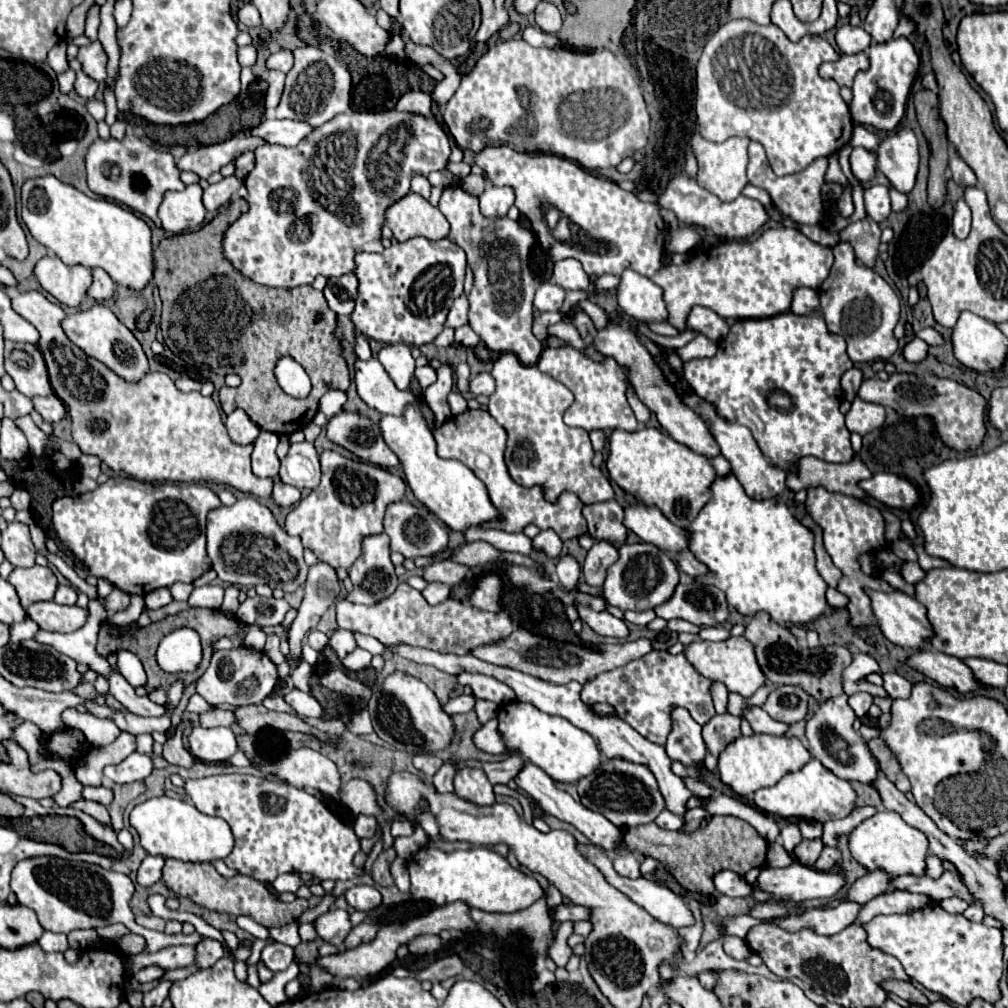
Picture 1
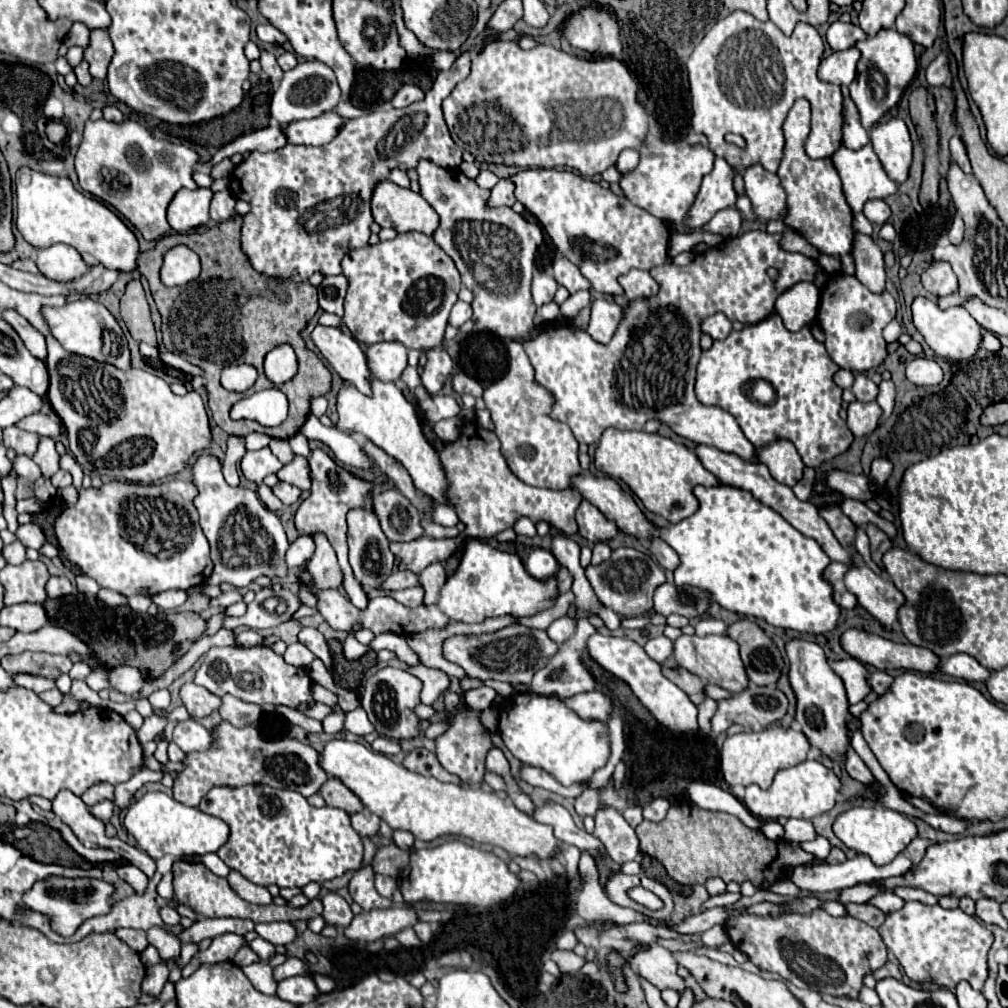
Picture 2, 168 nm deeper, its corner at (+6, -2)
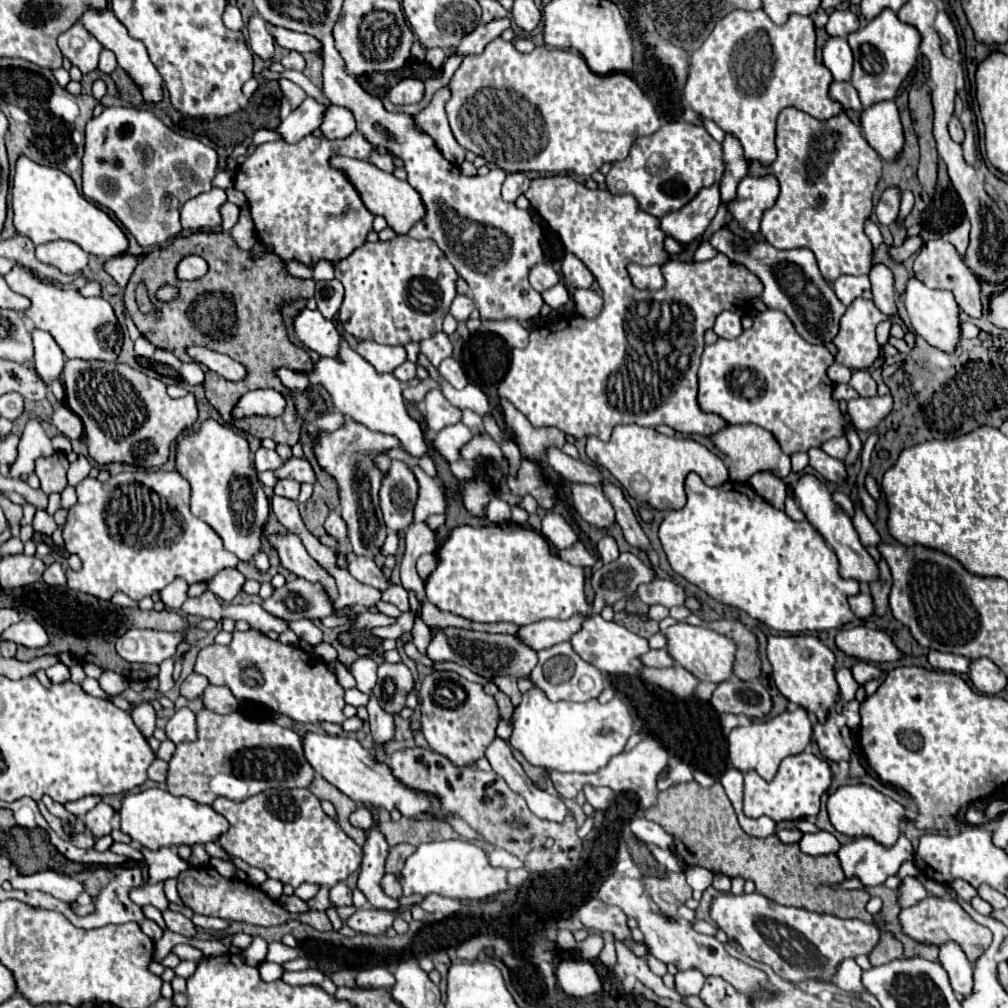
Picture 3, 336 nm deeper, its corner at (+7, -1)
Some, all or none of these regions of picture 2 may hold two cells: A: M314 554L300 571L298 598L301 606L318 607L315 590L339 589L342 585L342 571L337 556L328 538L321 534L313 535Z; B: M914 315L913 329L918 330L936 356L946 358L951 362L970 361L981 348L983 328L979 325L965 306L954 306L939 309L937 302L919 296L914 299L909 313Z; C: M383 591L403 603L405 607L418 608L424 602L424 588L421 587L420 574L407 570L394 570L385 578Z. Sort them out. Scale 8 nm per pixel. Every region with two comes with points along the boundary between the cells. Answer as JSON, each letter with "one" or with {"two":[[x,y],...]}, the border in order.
{"A":"one","B":"one","C":{"two":[[420,586],[402,588],[385,591]]}}

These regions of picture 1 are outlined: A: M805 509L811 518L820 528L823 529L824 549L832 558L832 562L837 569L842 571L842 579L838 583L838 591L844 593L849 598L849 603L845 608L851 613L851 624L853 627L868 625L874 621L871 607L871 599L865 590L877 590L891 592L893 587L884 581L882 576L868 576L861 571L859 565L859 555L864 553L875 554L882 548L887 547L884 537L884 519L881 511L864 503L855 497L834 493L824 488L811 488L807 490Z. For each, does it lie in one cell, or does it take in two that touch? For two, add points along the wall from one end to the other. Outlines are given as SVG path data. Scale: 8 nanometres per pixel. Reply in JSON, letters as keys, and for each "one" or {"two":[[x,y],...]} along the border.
{"A":"one"}

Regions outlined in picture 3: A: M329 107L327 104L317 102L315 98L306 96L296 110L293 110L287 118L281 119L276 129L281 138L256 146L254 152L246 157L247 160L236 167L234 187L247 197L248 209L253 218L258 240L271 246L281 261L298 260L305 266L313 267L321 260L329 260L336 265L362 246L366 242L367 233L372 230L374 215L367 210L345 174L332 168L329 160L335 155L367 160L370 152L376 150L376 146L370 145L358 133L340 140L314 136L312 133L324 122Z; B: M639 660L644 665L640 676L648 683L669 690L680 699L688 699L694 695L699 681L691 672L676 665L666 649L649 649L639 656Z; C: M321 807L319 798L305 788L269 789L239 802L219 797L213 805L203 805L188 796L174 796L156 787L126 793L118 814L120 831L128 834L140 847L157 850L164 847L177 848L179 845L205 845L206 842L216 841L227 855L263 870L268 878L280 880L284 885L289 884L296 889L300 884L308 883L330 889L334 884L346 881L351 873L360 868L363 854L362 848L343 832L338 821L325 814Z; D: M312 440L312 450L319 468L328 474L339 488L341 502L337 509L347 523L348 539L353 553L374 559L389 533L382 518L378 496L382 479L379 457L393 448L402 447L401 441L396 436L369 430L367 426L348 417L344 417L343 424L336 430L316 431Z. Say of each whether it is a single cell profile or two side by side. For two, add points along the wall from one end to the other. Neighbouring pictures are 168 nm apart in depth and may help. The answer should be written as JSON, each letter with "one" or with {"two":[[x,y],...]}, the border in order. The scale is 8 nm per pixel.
{"A":{"two":[[311,134],[309,133],[294,142],[281,138]]},"B":{"two":[[675,665],[662,668],[644,667]]},"C":{"two":[[212,805],[229,824],[217,841]]},"D":"one"}

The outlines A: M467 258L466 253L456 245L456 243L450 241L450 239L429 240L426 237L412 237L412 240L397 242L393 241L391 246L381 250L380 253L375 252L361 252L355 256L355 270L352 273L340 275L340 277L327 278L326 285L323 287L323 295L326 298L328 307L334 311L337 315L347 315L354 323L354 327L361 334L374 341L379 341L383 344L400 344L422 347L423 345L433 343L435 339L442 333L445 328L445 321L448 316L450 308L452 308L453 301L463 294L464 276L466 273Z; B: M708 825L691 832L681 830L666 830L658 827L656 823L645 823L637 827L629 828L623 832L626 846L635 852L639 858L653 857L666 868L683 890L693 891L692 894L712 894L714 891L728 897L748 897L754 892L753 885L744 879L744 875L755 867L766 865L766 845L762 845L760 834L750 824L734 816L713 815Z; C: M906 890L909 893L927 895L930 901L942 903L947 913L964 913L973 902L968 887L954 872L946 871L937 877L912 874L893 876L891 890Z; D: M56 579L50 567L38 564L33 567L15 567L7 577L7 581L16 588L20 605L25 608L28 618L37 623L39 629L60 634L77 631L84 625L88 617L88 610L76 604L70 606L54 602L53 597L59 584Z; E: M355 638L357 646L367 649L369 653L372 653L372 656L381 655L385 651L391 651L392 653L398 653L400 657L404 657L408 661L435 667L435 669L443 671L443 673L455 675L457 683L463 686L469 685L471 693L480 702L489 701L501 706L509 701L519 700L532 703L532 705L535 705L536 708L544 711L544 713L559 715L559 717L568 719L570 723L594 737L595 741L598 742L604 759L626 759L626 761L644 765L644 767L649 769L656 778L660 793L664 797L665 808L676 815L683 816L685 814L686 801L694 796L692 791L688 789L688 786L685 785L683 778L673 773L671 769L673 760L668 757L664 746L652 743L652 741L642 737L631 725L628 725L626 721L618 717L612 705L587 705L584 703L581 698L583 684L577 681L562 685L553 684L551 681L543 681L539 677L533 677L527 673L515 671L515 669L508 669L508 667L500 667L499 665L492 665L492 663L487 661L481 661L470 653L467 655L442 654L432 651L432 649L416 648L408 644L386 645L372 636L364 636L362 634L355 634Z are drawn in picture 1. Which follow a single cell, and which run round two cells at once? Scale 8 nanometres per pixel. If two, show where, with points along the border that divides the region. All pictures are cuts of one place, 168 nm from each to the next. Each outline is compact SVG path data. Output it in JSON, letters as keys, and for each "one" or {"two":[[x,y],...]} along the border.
{"A":{"two":[[354,272],[357,288],[353,308],[348,315]]},"B":{"two":[[743,876],[728,869],[722,870],[712,879],[714,890]]},"C":{"two":[[941,902],[951,896],[964,898],[968,902]]},"D":{"two":[[52,600],[40,600],[24,607]]},"E":{"two":[[455,675],[462,671],[467,671],[493,676],[505,682],[513,690],[517,699]]}}

